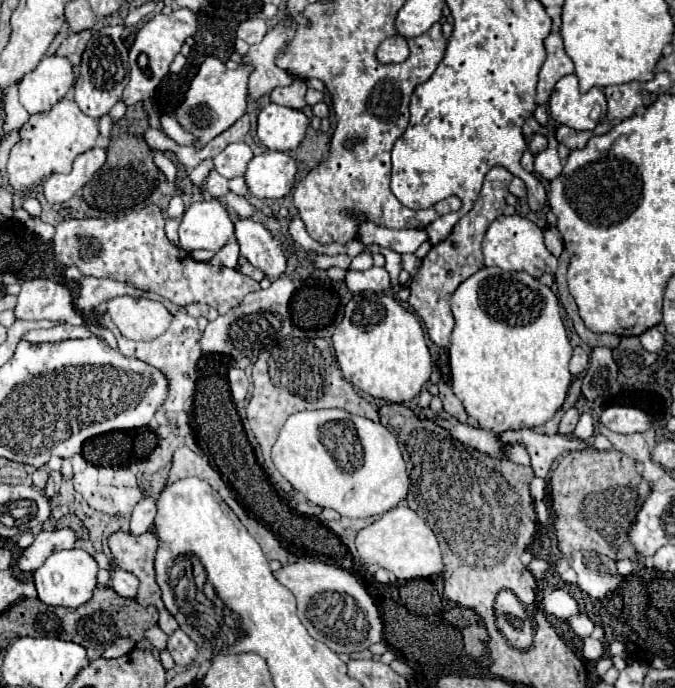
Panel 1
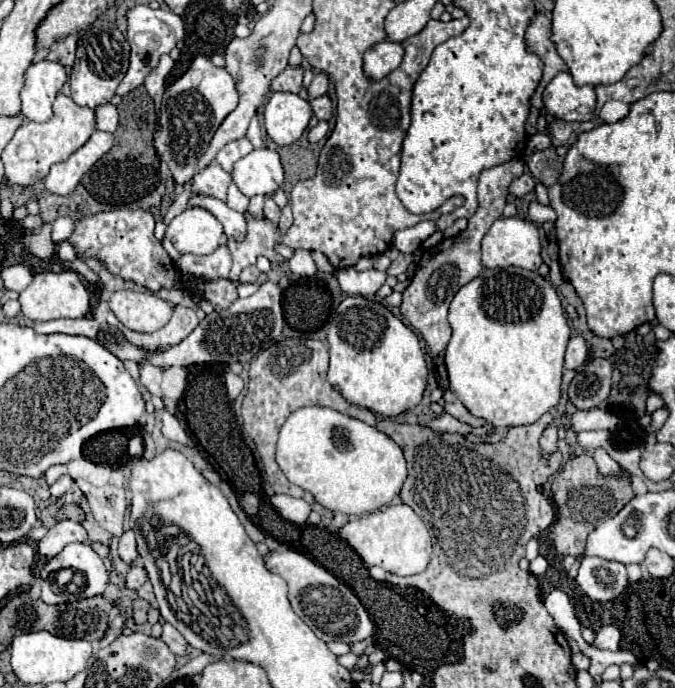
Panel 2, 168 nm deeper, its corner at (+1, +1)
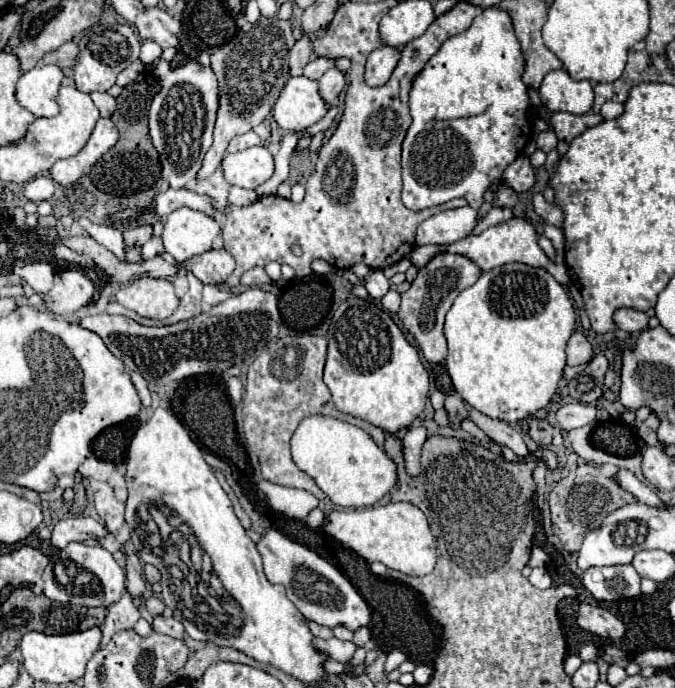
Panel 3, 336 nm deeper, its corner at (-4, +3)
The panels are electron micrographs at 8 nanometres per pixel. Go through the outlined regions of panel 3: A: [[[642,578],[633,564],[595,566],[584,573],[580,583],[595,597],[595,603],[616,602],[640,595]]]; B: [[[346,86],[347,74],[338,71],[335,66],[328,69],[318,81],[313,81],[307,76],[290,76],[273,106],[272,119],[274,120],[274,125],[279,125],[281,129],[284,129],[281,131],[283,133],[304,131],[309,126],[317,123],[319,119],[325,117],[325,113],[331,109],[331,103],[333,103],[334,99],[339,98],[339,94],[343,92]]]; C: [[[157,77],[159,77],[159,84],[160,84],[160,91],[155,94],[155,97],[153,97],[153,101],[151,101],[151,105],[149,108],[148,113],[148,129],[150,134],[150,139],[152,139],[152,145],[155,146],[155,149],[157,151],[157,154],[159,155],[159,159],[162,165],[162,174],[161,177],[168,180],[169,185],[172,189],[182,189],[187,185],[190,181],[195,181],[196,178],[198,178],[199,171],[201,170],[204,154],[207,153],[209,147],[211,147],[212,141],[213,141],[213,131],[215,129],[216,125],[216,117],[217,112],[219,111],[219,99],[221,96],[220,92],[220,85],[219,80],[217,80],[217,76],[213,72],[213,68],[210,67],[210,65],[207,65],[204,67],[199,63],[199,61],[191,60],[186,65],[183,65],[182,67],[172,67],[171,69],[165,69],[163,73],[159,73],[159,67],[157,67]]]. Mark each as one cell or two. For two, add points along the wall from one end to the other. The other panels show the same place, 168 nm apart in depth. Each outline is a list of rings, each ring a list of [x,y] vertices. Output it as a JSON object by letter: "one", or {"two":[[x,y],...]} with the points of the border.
{"A":"one","B":{"two":[[318,81],[318,93],[328,109]]},"C":"one"}

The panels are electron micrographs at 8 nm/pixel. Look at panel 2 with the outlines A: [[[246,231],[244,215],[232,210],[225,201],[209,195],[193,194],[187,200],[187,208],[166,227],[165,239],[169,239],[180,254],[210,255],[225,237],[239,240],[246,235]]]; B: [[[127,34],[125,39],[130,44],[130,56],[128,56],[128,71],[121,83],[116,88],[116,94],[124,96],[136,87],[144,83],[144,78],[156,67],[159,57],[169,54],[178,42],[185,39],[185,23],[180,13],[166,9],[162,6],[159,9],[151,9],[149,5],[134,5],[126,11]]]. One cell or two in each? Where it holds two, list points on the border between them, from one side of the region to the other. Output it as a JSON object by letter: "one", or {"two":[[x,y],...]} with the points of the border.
{"A":{"two":[[187,208],[200,206],[207,210],[221,224],[225,236]]},"B":"one"}

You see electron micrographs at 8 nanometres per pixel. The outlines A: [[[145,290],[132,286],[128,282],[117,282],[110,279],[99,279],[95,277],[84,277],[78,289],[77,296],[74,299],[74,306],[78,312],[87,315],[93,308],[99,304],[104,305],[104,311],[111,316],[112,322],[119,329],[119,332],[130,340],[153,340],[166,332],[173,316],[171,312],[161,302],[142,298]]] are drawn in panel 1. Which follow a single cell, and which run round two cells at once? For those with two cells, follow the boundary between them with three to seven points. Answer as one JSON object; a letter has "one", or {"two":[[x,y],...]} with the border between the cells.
{"A":{"two":[[141,298],[130,295],[118,295],[111,297],[103,304]]}}

